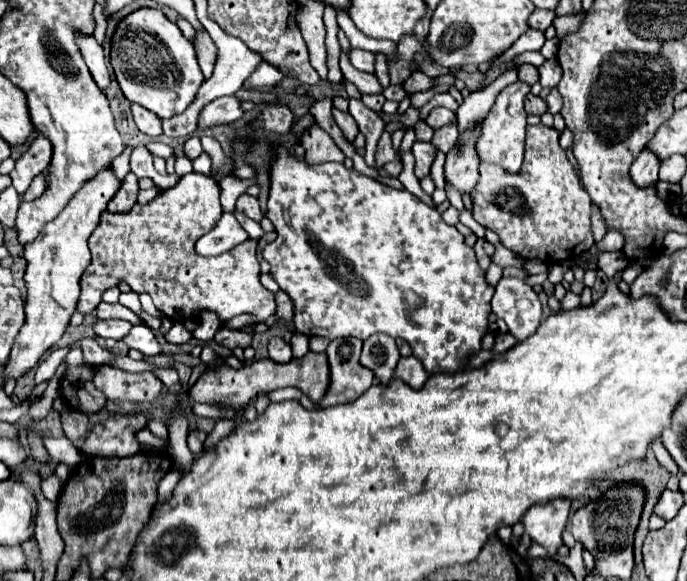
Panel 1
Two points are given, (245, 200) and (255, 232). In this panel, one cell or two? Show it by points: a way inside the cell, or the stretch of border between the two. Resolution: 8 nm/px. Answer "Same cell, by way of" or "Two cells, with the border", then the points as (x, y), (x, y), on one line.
Two cells, with the border (236, 209), (239, 212), (242, 212), (245, 216), (248, 216), (251, 220), (254, 220), (255, 222), (259, 223)

